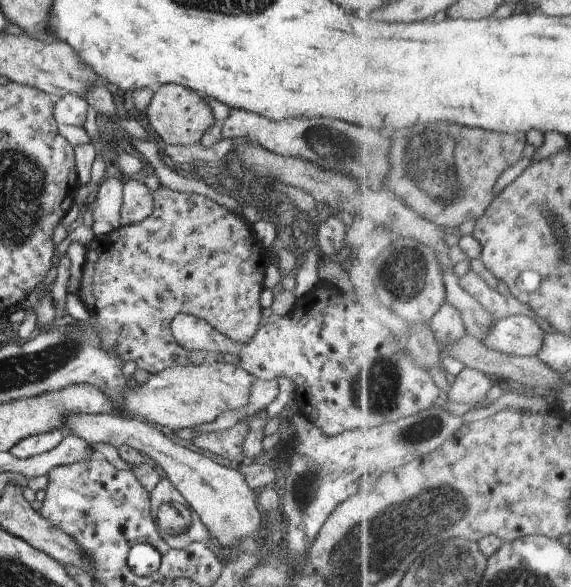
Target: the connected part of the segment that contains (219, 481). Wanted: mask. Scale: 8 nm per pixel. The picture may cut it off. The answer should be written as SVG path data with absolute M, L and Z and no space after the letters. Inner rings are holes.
M68 414L64 416L62 429L64 433L76 435L88 445L104 442L116 449L122 445L128 446L141 453L147 461L158 464L172 486L198 514L204 528L208 528L213 546L232 549L232 544L240 544L245 537L257 537L262 518L256 508L256 492L246 486L242 474L236 469L226 468L204 457L204 454L173 444L157 427L135 417L125 419L108 414Z

